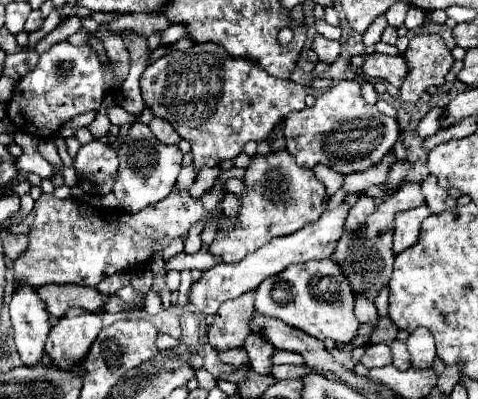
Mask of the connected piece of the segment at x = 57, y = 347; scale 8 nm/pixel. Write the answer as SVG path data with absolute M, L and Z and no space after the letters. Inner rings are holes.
M69 310L65 318L59 318L51 328L45 352L53 362L69 370L75 362L81 362L101 330L101 314L89 314L87 310Z

